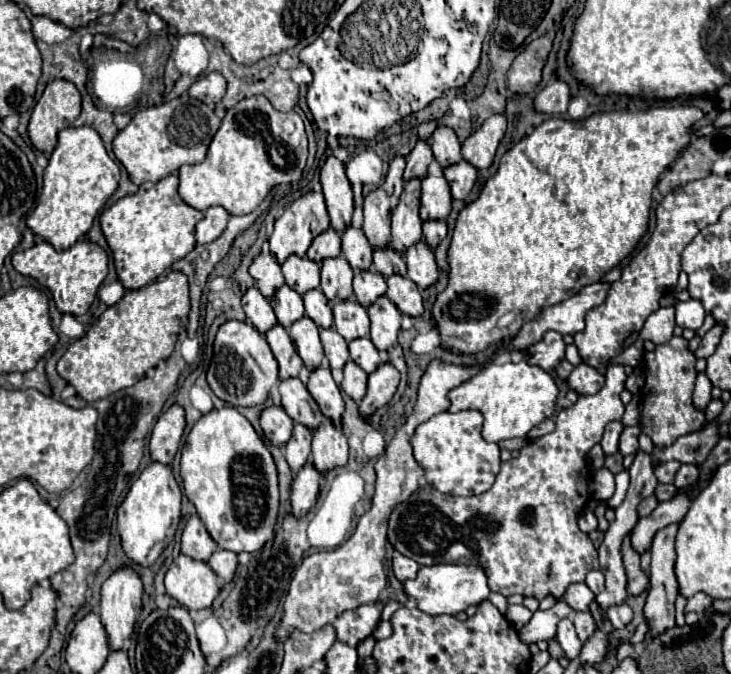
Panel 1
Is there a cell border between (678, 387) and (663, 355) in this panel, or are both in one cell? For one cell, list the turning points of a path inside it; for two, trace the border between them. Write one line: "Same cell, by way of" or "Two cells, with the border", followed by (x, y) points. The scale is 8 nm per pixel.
Same cell, by way of (672, 373)

